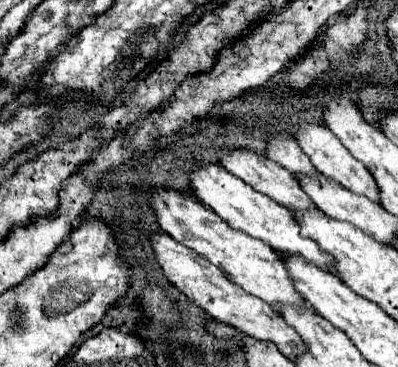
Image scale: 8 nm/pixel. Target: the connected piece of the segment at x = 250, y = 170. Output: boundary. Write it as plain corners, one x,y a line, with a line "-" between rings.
232,150
232,152
220,152
220,162
222,166
236,174
238,178
242,178
246,184
250,184
254,190
270,196
272,200
276,200
278,204
282,204
284,208
290,208
292,212
294,210
318,210
318,206
310,200
310,196
302,190
300,182
288,172
284,170
282,166
278,166
276,162
272,162
270,158
266,156
258,156
254,152
248,152
248,150

